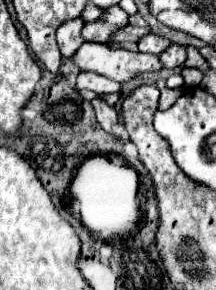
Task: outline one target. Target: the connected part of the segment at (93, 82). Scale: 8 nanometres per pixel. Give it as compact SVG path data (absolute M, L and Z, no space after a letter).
M80 73L76 87L78 89L90 89L96 95L102 95L102 93L120 93L120 89L122 89L120 83L116 83L116 81L108 79L108 77L96 75L96 73Z

